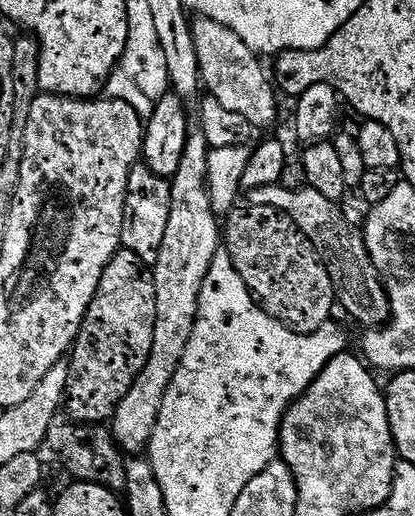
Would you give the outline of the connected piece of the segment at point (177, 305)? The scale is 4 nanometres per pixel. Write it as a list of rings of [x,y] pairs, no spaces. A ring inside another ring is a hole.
[[[202,130],[188,134],[180,165],[171,179],[172,203],[167,231],[155,256],[152,277],[156,285],[155,341],[151,357],[138,374],[133,387],[117,407],[117,427],[133,443],[144,444],[158,426],[161,402],[173,374],[189,344],[193,332],[193,320],[197,318],[197,298],[201,296],[202,283],[214,256],[221,249],[221,225],[218,225],[214,204],[207,188],[207,167],[210,147]]]

